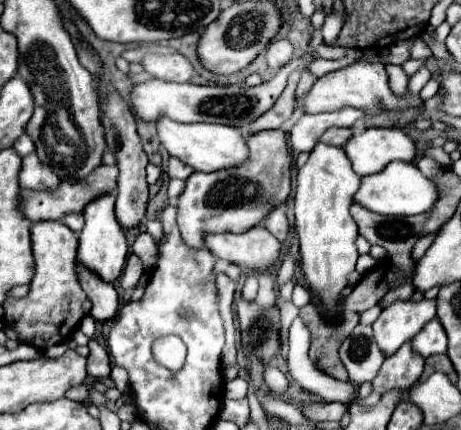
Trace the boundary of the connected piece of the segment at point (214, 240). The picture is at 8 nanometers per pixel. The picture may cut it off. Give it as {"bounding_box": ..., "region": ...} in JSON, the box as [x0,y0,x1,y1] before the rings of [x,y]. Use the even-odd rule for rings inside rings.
{"bounding_box":[205,227,281,273],"region":[[[253,227],[241,235],[207,235],[205,245],[217,259],[235,263],[245,273],[271,271],[281,253],[281,243],[265,227]]]}

